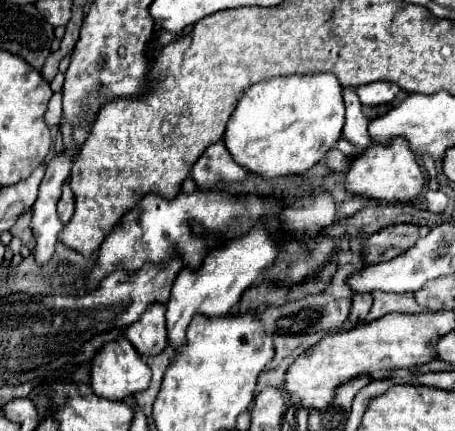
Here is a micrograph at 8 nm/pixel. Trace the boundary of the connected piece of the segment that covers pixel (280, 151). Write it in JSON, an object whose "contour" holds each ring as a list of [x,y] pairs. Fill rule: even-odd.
{"contour":[[[332,73],[288,75],[252,85],[232,113],[224,145],[248,173],[264,179],[300,175],[312,169],[342,137],[342,87]]]}

